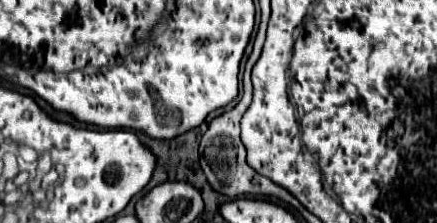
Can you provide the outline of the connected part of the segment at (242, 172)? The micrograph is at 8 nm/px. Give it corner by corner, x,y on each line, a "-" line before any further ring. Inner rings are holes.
237,105
231,113
223,113
223,115
215,117
211,121
211,125
205,131
205,135
201,137
201,145
199,145
201,169
203,169
211,189
221,193
221,195
235,197
235,199
239,199
243,195
251,195
251,197
265,195
265,197
277,197
277,199
287,203
287,197
293,197
293,195
289,191
285,191
283,187
275,185
271,179
259,175
245,161
245,147
243,147
243,143
239,139
239,121
241,121
245,111
247,109
239,109
239,105
-
231,147
233,147
233,151
231,151

